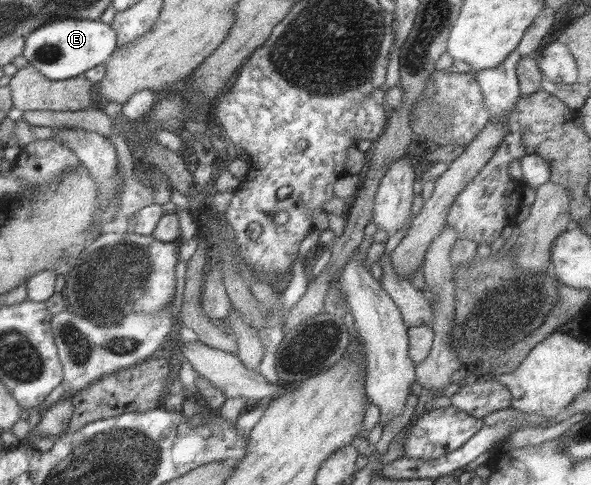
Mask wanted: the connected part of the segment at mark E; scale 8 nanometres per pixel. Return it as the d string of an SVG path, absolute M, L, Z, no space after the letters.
M61 17L42 23L42 26L32 30L24 40L21 55L42 76L51 81L64 81L104 63L115 49L115 33L110 25L100 20Z

